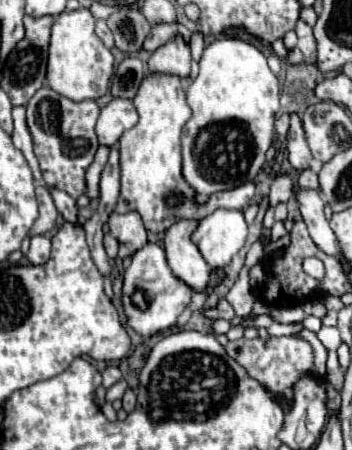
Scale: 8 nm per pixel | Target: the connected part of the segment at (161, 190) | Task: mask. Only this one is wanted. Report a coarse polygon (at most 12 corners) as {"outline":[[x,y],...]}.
{"outline":[[154,73],[120,137],[116,213],[152,233],[214,209],[246,209],[254,183],[192,199],[180,135],[182,79]]}

